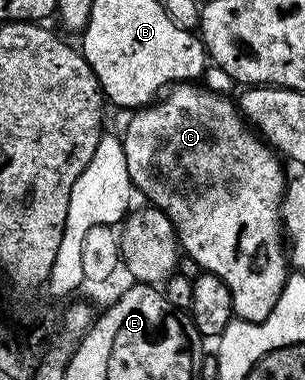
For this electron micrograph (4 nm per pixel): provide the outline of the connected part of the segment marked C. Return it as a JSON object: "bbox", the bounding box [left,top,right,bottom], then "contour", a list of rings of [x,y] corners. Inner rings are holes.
{"bbox":[121,84,288,322],"contour":[[[178,84],[169,91],[163,102],[155,101],[141,108],[135,109],[126,126],[126,134],[121,135],[124,156],[127,158],[128,176],[135,191],[143,190],[146,193],[147,203],[153,204],[157,209],[170,218],[174,225],[174,233],[178,236],[178,245],[183,251],[190,253],[190,258],[205,273],[220,276],[224,284],[228,284],[228,292],[232,292],[234,313],[243,322],[263,322],[272,312],[276,300],[280,300],[280,292],[286,287],[288,277],[288,254],[284,249],[284,227],[280,217],[282,208],[282,195],[288,185],[287,175],[282,175],[282,166],[279,155],[251,127],[244,121],[242,114],[236,109],[235,103],[229,102],[222,94],[213,94],[210,90],[201,90],[198,84]]]}

